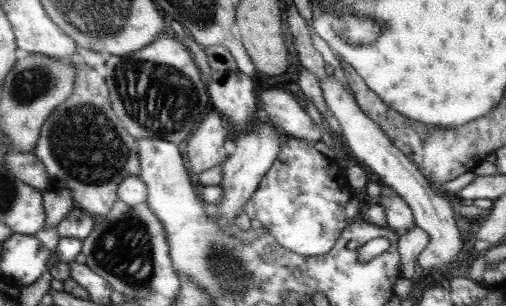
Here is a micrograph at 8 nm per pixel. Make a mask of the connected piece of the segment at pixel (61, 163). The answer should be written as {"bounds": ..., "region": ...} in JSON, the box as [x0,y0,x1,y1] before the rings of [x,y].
{"bounds":[33,59,138,219],"region":[[[78,59],[74,60],[73,63],[69,61],[69,65],[73,69],[74,78],[72,94],[58,104],[43,122],[33,148],[37,159],[41,161],[48,173],[50,183],[47,189],[68,189],[75,207],[100,219],[109,213],[111,206],[118,199],[116,189],[119,182],[130,175],[133,177],[138,175],[138,146],[135,139],[125,133],[125,129],[112,110],[109,97],[107,97],[108,89],[104,77],[100,77],[93,68],[88,67]]]}

